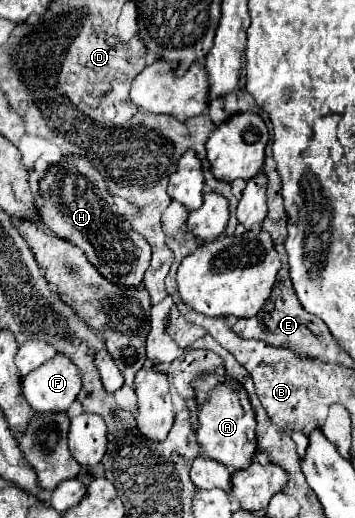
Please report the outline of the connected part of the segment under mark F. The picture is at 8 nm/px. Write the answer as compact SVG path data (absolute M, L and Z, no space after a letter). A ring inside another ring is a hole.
M54 355L38 371L22 377L22 393L36 411L66 411L82 387L78 367L66 355Z

